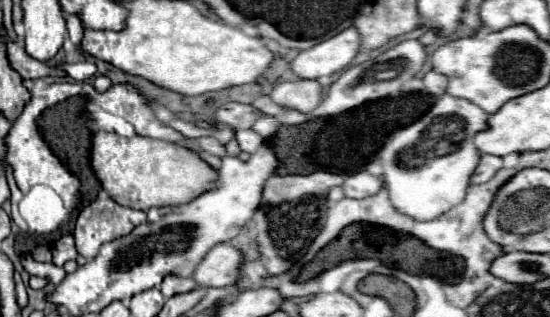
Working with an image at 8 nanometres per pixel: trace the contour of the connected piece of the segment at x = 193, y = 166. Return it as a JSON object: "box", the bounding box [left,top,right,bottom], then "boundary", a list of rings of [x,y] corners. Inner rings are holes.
{"box":[90,131,218,211],"boundary":[[[96,131],[92,135],[90,165],[102,189],[110,193],[110,199],[118,201],[118,205],[142,211],[150,207],[180,205],[192,201],[194,197],[212,189],[218,177],[218,173],[208,163],[204,163],[186,147],[138,135],[120,137],[108,131]]]}

